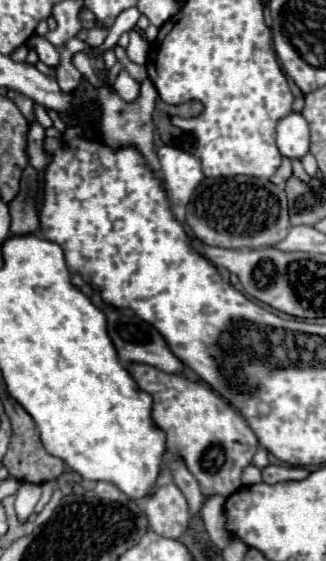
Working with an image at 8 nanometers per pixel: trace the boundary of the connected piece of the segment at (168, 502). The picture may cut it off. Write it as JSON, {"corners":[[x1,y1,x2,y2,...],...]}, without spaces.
{"corners":[[161,485,147,497,145,513,151,529,169,539,179,539,189,525,189,511,183,493,173,485]]}

